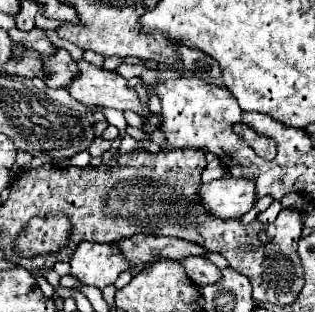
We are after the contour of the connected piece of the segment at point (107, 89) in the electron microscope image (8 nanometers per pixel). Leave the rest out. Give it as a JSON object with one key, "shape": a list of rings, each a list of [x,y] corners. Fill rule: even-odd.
{"shape":[[[80,60],[80,62],[78,62],[78,68],[80,68],[82,74],[80,74],[78,78],[74,78],[74,82],[72,82],[70,88],[68,88],[68,92],[70,92],[70,96],[72,96],[74,100],[78,100],[78,102],[82,102],[82,104],[88,104],[88,106],[90,106],[90,104],[98,104],[98,106],[116,108],[116,110],[122,110],[122,112],[124,112],[124,110],[132,110],[134,114],[138,114],[138,116],[142,118],[142,122],[144,122],[144,124],[142,124],[142,132],[146,132],[146,134],[152,134],[152,132],[158,128],[158,124],[162,124],[162,116],[160,116],[160,114],[152,114],[150,108],[140,102],[136,90],[128,86],[128,80],[122,78],[118,72],[106,70],[106,68],[98,68],[98,66],[94,66],[94,64],[88,64],[86,60]]]}

